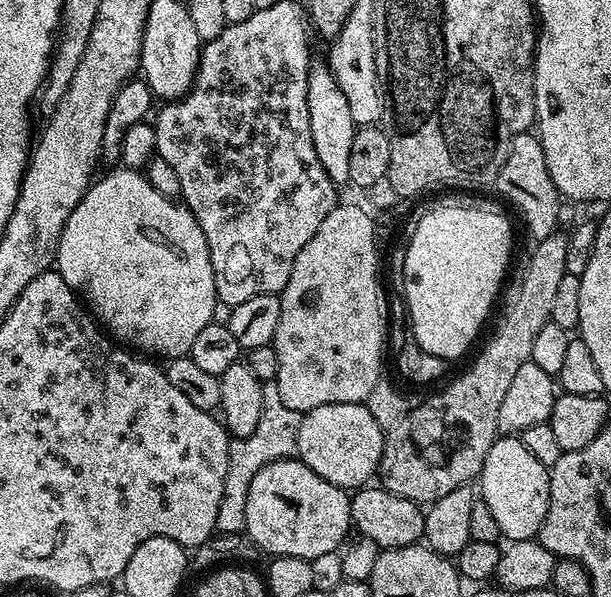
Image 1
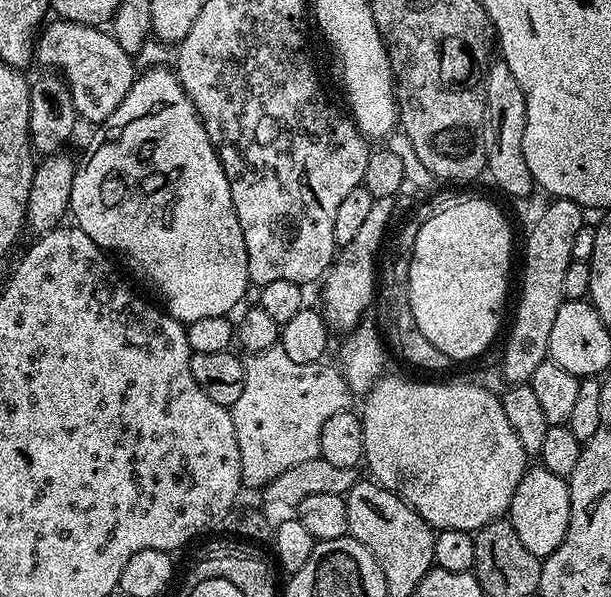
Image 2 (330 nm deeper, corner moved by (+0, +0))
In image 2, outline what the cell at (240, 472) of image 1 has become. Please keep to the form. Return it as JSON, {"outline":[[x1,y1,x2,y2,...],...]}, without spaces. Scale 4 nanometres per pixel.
{"outline":[[273,346,253,352,243,361,245,384,242,394,234,402,230,411,234,422,234,434,238,438,238,454,242,462,242,484,245,489,263,489,282,470,298,466,298,462,310,462,310,458,320,454,320,435,326,418,339,412,349,411,354,394,348,388,339,367,331,368,328,362,319,364,299,364,286,355,286,350]]}

